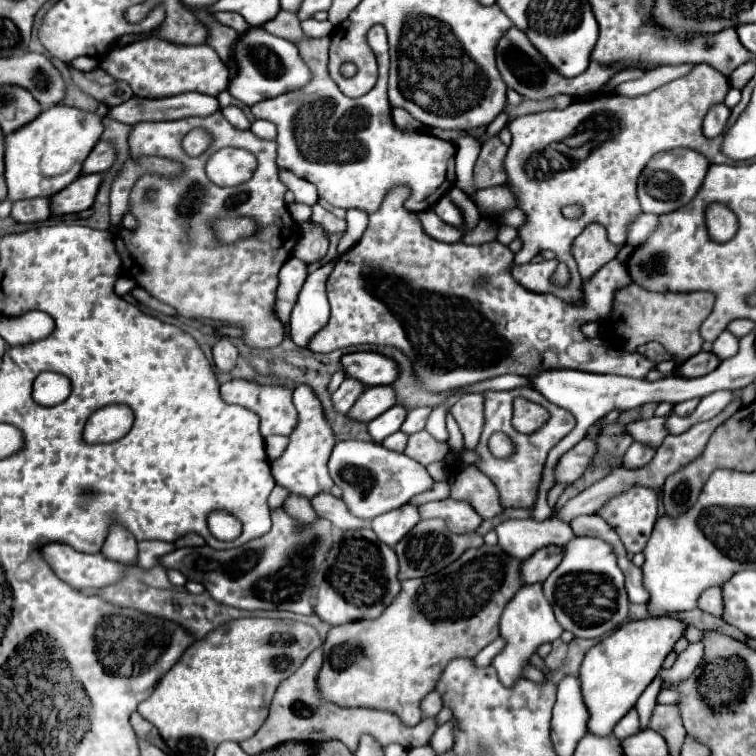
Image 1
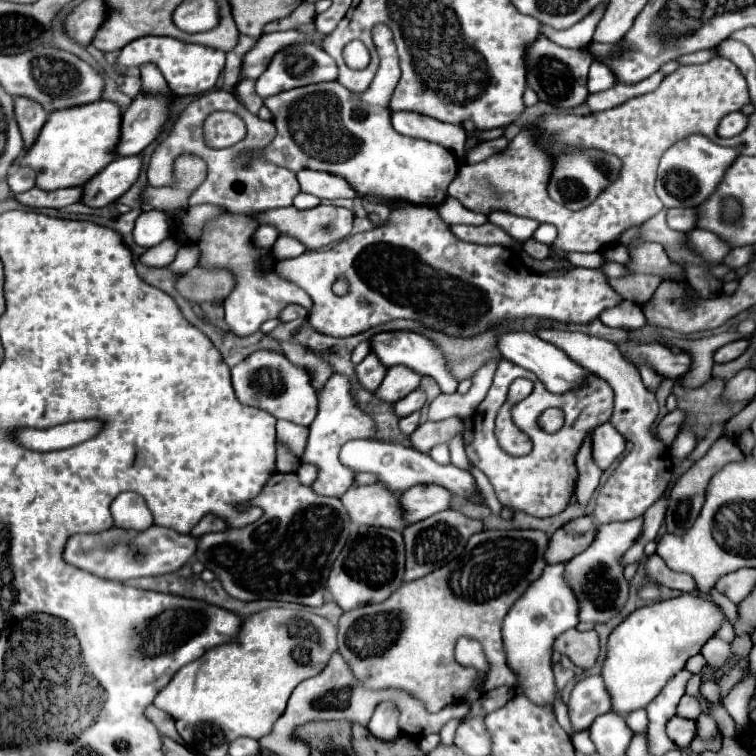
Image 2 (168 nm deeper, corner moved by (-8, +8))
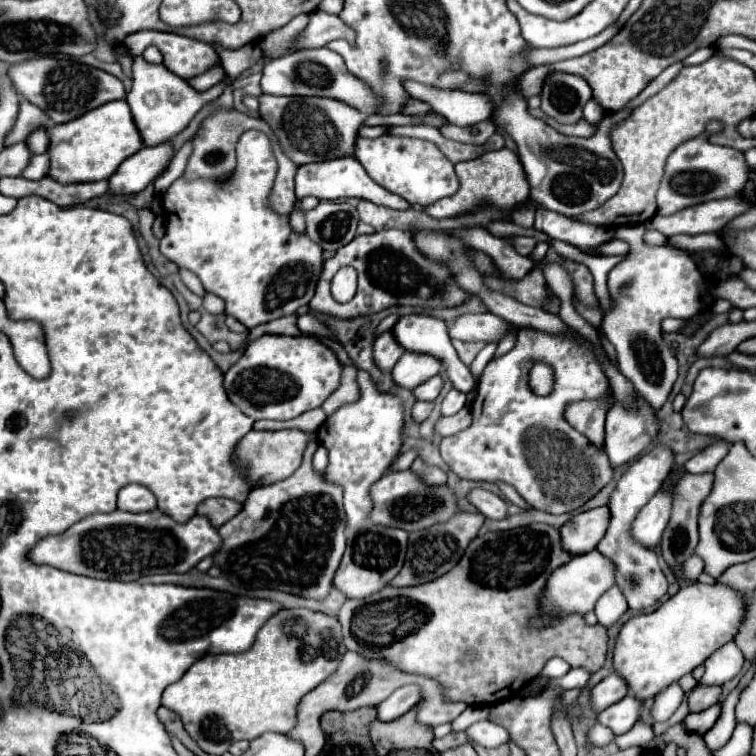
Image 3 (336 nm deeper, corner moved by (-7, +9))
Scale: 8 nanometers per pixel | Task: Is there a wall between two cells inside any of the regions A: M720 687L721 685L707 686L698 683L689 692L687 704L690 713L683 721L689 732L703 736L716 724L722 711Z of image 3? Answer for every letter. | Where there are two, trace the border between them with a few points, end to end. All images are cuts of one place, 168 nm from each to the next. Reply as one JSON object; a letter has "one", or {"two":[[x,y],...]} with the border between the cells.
{"A":{"two":[[720,703],[713,703],[701,711],[690,713]]}}

